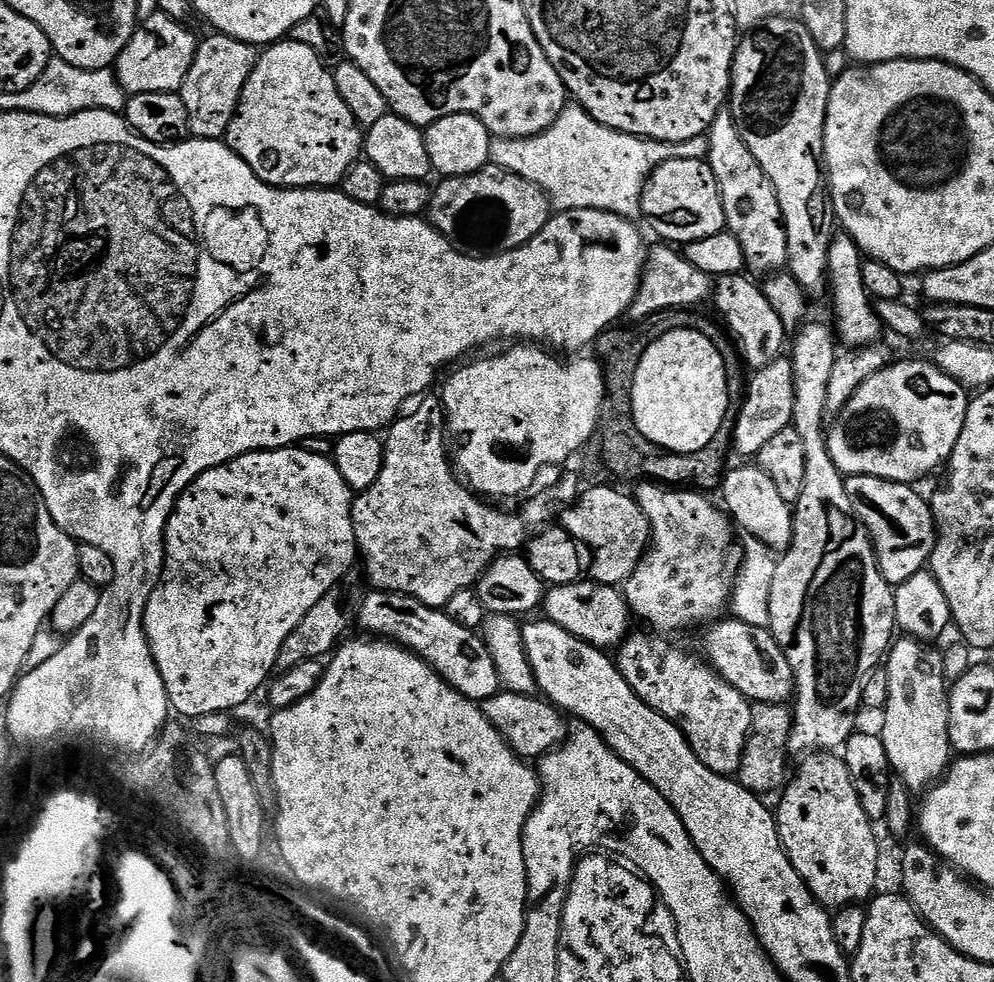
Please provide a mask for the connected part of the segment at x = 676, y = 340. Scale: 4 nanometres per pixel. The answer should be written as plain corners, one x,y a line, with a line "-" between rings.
673,326
662,338
648,345
648,349
642,354
638,362
638,370
634,374
634,386
632,387
632,413
638,430
647,440
654,442
659,448
665,448
667,452
697,452
706,446
710,446
712,439
718,434
722,422
730,415
730,401
728,398
728,387
726,386
726,366
722,362
722,354
718,354
718,346
706,338
696,328
677,328

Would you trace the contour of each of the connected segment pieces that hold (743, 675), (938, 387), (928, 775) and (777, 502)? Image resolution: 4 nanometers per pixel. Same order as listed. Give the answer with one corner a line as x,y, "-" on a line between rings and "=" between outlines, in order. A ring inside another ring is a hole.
724,618
713,623
705,632
708,633
704,636
703,655
707,663
749,702
788,704
793,699
796,679
790,670
790,662
786,662
786,654
782,654
768,628
755,628
735,618
=
924,360
889,363
878,374
866,378
866,382
858,386
854,398
850,398
840,415
831,421
826,432
830,458
845,478
869,476
899,484
919,485
919,480
930,475
939,464
940,467
947,465
958,442
958,434
962,434
969,399
969,389
947,376
935,363
928,361
927,364
=
900,638
891,645
886,653
890,698
882,713
884,729
879,729
878,735
886,746
886,758
890,758
890,766
895,779
903,782
905,788
913,794
920,794
931,788
947,773
954,760
952,743
948,734
948,690
950,684
947,679
944,681
944,660
932,648
935,647
928,642
=
760,467
734,468
724,477
723,507
734,521
735,527
737,529
745,528
756,539
757,545
776,554
785,553
792,544
793,505
788,504
786,498
782,498
782,494
778,494
770,474
766,474

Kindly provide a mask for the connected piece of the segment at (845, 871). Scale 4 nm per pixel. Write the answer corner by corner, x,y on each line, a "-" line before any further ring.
817,752
803,757
800,769
787,781
780,805
775,805
776,829
782,846
816,901
829,910
860,906
871,901
880,876
880,844
876,841
874,822
858,802
858,790
850,782
850,770
843,759
832,752

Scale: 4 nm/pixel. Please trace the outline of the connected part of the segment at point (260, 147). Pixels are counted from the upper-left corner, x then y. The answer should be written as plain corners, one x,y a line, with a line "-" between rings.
285,38
269,44
259,53
254,70
246,82
228,127
226,143
238,153
242,162
254,170
262,182
275,188
326,188
335,189
344,175
361,159
365,133
360,123
350,114
350,106
342,102
329,65
302,42

